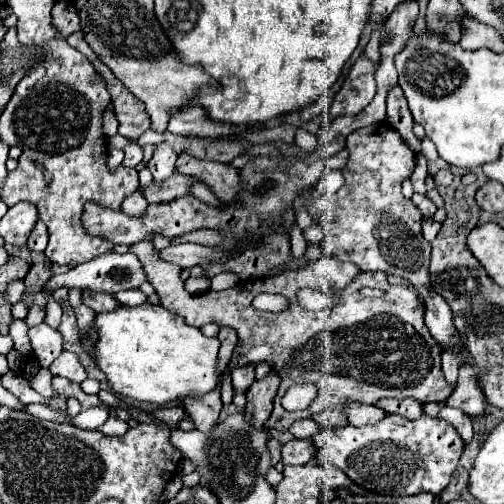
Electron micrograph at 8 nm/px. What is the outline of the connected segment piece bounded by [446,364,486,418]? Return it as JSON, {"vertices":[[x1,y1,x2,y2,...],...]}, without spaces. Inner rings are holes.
{"vertices":[[462,364,460,376,458,376,458,386,454,388,454,392,450,394,446,404,464,410,472,418,484,414,486,400,484,400,482,390,478,388,478,372,476,372,476,368,472,368,472,364]]}

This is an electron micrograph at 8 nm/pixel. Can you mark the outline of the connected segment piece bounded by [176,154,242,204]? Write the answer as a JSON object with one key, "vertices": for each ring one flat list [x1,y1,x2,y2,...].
{"vertices":[[188,154,178,156,178,172,194,176,196,180,204,182,218,200,222,202,234,202,242,184,240,184,240,174,236,168,220,162,210,162,210,160,196,160]]}

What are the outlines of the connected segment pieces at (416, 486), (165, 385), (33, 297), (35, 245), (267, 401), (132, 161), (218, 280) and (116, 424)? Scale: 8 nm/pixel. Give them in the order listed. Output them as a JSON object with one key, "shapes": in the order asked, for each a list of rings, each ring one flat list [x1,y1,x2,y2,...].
{"shapes":[[[388,414,380,422,362,428,350,424,320,424,312,444,316,448,316,460,324,468,342,470,350,480,354,480,354,484,370,492,394,492,396,496,414,496,418,492,438,496,450,482,450,476,456,470,464,450,464,442,450,422,426,414,422,414,418,420]],[[120,306,114,312,94,316,96,340,92,360,106,374,108,386,132,400,150,404,168,404,194,392,206,394,216,386,218,338,204,336,198,328,188,326,182,316,156,306]],[[102,254,90,262,84,262,76,268,70,268,68,272,64,274,52,274,46,284,42,288,26,288,22,292,22,302,30,308,30,306,40,306,40,308,46,308,48,304,48,294,54,292,56,288,64,286,66,288,80,288,80,290,94,290,94,292,108,292,108,294,114,294,114,292,120,292,120,290,128,290,128,288,140,288,142,282,146,282,146,276,144,276,144,270,140,266,140,260,134,256,134,254]],[[41,220,35,224,32,232,30,233,27,247,31,251,43,252,48,243,48,229,47,226]],[[270,372,264,380,256,380,246,392,246,420,254,428,262,428,272,412,272,400,280,386,280,378,276,372]],[[130,144,128,148,124,148,124,154,126,154,126,158,124,158,124,166,134,168,136,164,142,162,142,148,140,148,138,144]],[[220,272,210,280,210,290,228,290,238,284,238,276,230,272]],[[110,416,98,430,106,436,122,436,122,434,128,432,128,424,124,420,116,418,116,416]]]}

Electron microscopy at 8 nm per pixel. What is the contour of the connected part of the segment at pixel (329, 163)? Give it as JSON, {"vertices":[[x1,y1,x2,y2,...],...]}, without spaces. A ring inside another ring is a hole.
{"vertices":[[340,150,338,154,334,154,334,156,330,156,330,158,326,160,326,170,330,170,330,168,342,170,342,168,346,166,346,160,348,160,348,152,346,152,346,150]]}

